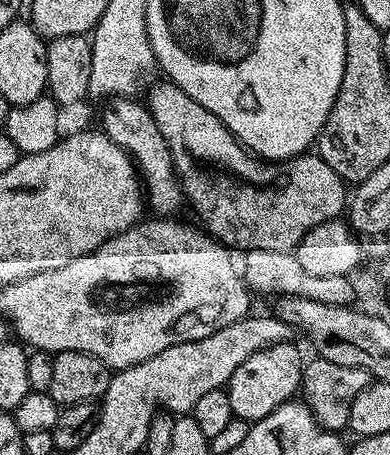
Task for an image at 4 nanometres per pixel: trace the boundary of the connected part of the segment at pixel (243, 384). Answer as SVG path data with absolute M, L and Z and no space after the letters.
M288 340L261 348L257 352L253 352L253 356L249 356L249 360L245 360L245 364L241 364L241 368L237 372L233 372L229 383L229 393L236 418L246 418L248 420L264 418L269 416L271 410L275 410L281 404L292 401L300 393L305 358L295 354L293 343L294 341Z

